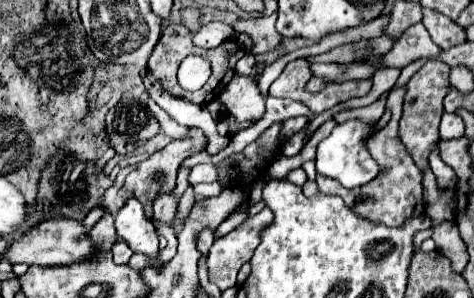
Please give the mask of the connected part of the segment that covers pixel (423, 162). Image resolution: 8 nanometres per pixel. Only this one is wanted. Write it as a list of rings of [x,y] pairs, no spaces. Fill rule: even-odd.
[[[428,60],[426,65],[408,81],[406,95],[404,95],[404,109],[400,117],[400,141],[408,147],[408,153],[412,155],[414,163],[424,169],[428,167],[428,153],[434,149],[434,143],[438,141],[438,121],[444,113],[442,99],[450,87],[450,67],[438,60]],[[430,139],[430,145],[428,145]]]

